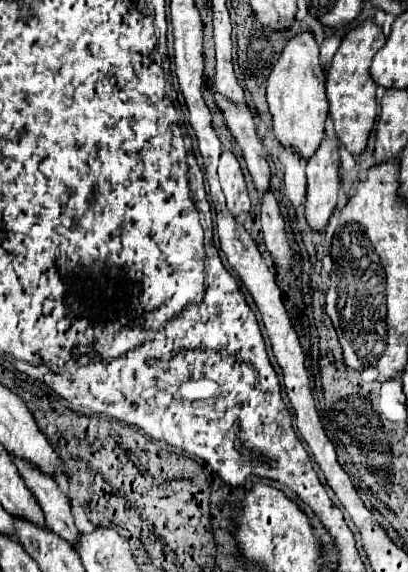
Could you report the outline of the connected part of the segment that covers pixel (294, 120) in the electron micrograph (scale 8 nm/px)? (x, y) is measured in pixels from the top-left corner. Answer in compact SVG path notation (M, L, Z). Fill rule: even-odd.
M297 34L287 42L267 80L267 102L273 118L273 134L279 144L293 148L303 160L309 160L325 136L323 130L329 110L325 98L325 72L319 66L319 42L313 34Z

